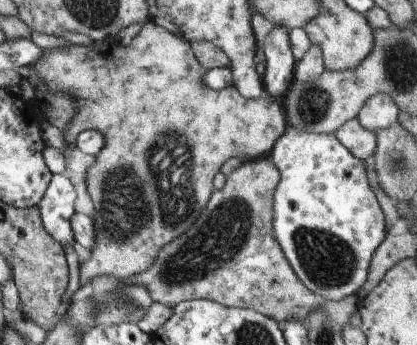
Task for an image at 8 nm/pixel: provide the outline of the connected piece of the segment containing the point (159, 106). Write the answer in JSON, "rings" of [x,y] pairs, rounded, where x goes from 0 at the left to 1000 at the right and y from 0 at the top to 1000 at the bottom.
{"rings":[[[357,61],[341,70],[336,93],[314,110],[307,133],[293,133],[293,128],[273,122],[271,113],[252,113],[225,116],[206,133],[165,128],[163,136],[101,142],[101,168],[55,206],[60,217],[72,214],[72,209],[86,209],[91,226],[101,232],[101,243],[120,267],[134,267],[134,272],[149,267],[173,278],[173,290],[182,290],[177,296],[182,325],[177,325],[177,336],[173,336],[173,348],[158,371],[158,388],[182,394],[187,383],[221,371],[221,377],[230,377],[249,394],[249,429],[230,446],[225,475],[211,481],[204,499],[206,557],[221,583],[221,597],[225,597],[225,626],[218,635],[221,655],[225,655],[225,719],[221,719],[211,754],[201,765],[192,765],[192,774],[185,774],[182,826],[192,832],[201,823],[216,823],[230,800],[269,800],[269,806],[295,812],[345,788],[365,765],[365,754],[374,748],[384,719],[393,719],[403,701],[412,701],[417,690],[441,678],[475,638],[475,626],[484,620],[484,609],[494,597],[499,571],[508,562],[513,507],[525,499],[532,475],[552,452],[580,452],[595,467],[595,452],[600,452],[600,464],[607,464],[640,449],[688,368],[676,301],[650,290],[640,275],[619,278],[619,284],[585,284],[585,278],[576,278],[556,241],[552,249],[532,255],[532,261],[494,255],[480,238],[480,226],[484,226],[484,214],[494,209],[494,200],[470,174],[456,130],[427,104],[408,99],[403,87],[393,87],[393,81],[384,81]]]}

